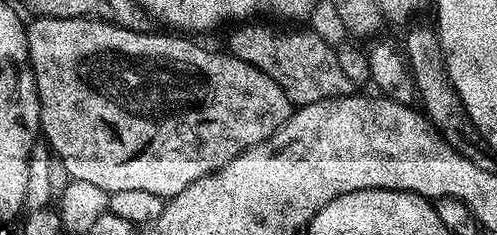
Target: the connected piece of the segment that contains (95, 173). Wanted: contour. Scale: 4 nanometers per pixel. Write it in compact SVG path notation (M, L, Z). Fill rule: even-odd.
M40 16L32 19L26 25L27 30L27 49L29 50L29 58L31 59L31 69L35 75L35 85L37 86L37 94L39 95L39 126L41 129L41 136L44 141L49 145L50 151L54 153L57 160L63 163L63 168L68 172L71 180L80 180L81 182L91 182L95 186L99 186L101 190L108 194L119 190L147 190L151 194L155 194L162 198L170 198L177 195L181 190L185 190L195 180L199 180L202 176L207 176L210 172L215 171L216 168L222 168L224 164L228 164L235 156L239 156L242 152L246 152L248 148L254 148L255 145L269 140L271 135L278 130L280 126L287 122L290 118L293 105L287 99L287 95L280 90L275 84L268 81L267 75L261 69L254 68L249 62L245 62L241 58L223 52L210 52L207 48L202 48L199 44L194 44L194 39L188 38L183 34L167 34L171 36L154 36L151 30L146 32L134 32L133 30L125 30L119 28L116 24L110 24L104 20L86 20L85 18L53 18L52 16Z

